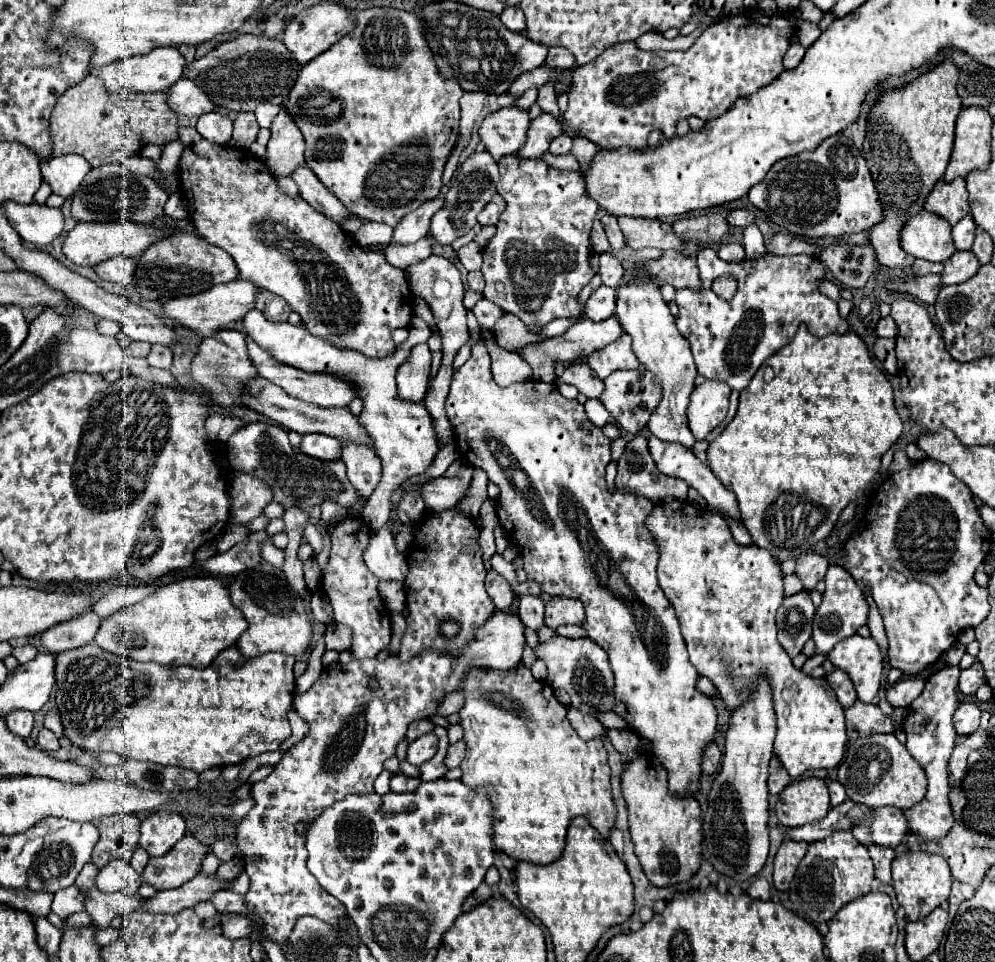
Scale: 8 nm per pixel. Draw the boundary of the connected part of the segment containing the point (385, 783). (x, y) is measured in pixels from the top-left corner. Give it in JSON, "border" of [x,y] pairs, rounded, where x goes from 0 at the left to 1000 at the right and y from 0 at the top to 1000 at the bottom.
{"border":[[[386,800],[386,802],[378,809],[378,813],[376,813],[376,821],[378,821],[378,825],[386,827],[386,825],[392,823],[392,809],[394,809],[394,805],[392,805],[390,800]]]}

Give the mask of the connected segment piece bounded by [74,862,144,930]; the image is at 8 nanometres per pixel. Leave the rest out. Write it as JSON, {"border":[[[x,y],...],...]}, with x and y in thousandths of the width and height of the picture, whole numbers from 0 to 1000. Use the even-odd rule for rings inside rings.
{"border":[[[88,896],[82,902],[82,906],[78,909],[74,921],[78,925],[82,925],[86,948],[94,956],[96,965],[109,967],[113,956],[119,950],[125,952],[125,950],[133,948],[141,940],[141,936],[145,936],[145,933],[141,929],[137,929],[137,931],[131,931],[131,929],[105,929],[94,919],[96,909],[98,909],[98,902]]]}

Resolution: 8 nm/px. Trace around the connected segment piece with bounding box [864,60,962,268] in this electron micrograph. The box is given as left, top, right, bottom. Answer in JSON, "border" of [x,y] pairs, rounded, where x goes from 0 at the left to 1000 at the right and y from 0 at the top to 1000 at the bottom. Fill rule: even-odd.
{"border":[[[951,62],[909,94],[888,98],[874,114],[868,158],[888,216],[888,229],[876,237],[874,252],[882,270],[892,279],[913,279],[919,272],[919,266],[905,256],[905,241],[911,229],[921,225],[921,220],[927,220],[933,200],[937,200],[939,191],[949,183],[955,168],[959,129],[967,112],[961,98],[961,83],[963,71]]]}

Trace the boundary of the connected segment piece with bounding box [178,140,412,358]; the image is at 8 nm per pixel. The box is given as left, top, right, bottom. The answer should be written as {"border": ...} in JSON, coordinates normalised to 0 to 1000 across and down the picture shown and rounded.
{"border":[[[211,146],[185,154],[179,175],[183,200],[189,208],[199,245],[209,254],[227,260],[241,279],[243,291],[285,310],[293,324],[304,328],[312,347],[316,347],[316,337],[320,337],[320,349],[326,351],[328,345],[328,353],[338,362],[356,364],[368,372],[394,370],[398,366],[394,345],[398,341],[410,341],[414,333],[414,304],[410,301],[406,281],[390,274],[386,260],[362,258],[336,229],[322,225],[308,208],[289,206],[279,195],[265,168],[249,160],[251,158],[247,156],[221,152]]]}

